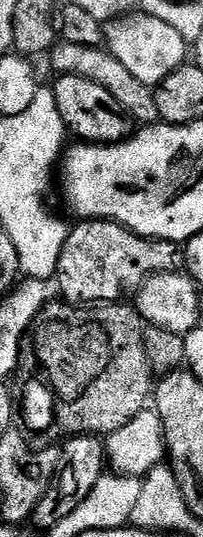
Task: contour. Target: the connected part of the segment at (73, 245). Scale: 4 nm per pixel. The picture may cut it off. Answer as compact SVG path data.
M83 219L78 222L79 226L72 228L68 232L67 238L65 239L65 247L61 251L61 259L59 260L59 266L55 272L57 282L59 281L59 293L58 296L62 298L68 305L82 305L84 307L94 306L96 303L119 303L124 300L123 297L134 294L143 286L144 281L151 280L152 277L158 277L165 273L177 273L184 268L185 262L183 259L183 249L180 248L176 242L173 241L156 241L154 237L139 237L131 229L127 229L124 225L118 225L116 221L92 221L90 219Z

